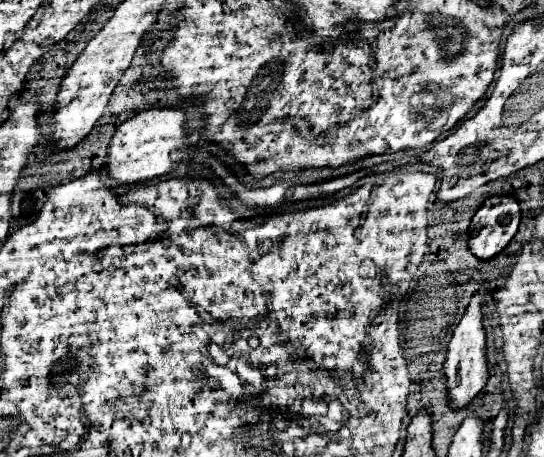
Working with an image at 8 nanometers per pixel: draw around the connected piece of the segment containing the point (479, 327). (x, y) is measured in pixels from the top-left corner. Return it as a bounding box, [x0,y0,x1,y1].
[444,284,488,408]

